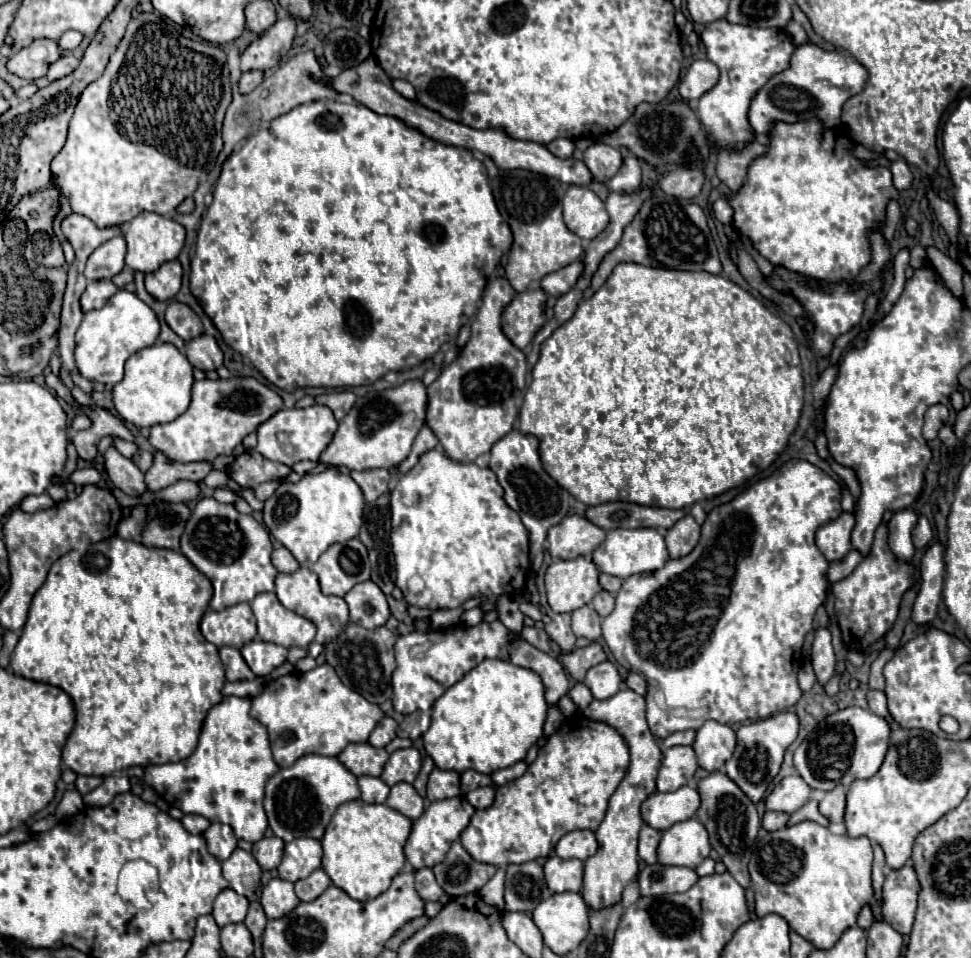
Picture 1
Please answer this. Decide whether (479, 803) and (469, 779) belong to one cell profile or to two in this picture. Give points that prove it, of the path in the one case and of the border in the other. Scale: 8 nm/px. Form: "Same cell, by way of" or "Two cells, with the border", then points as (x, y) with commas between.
Two cells, with the border (465, 795), (483, 786), (494, 786)

